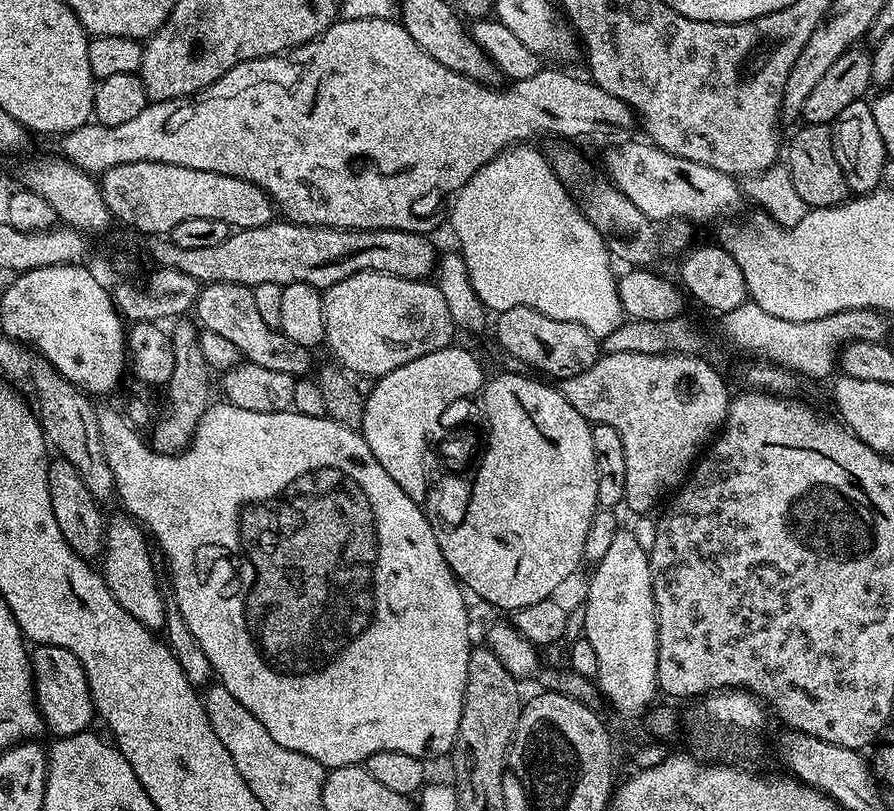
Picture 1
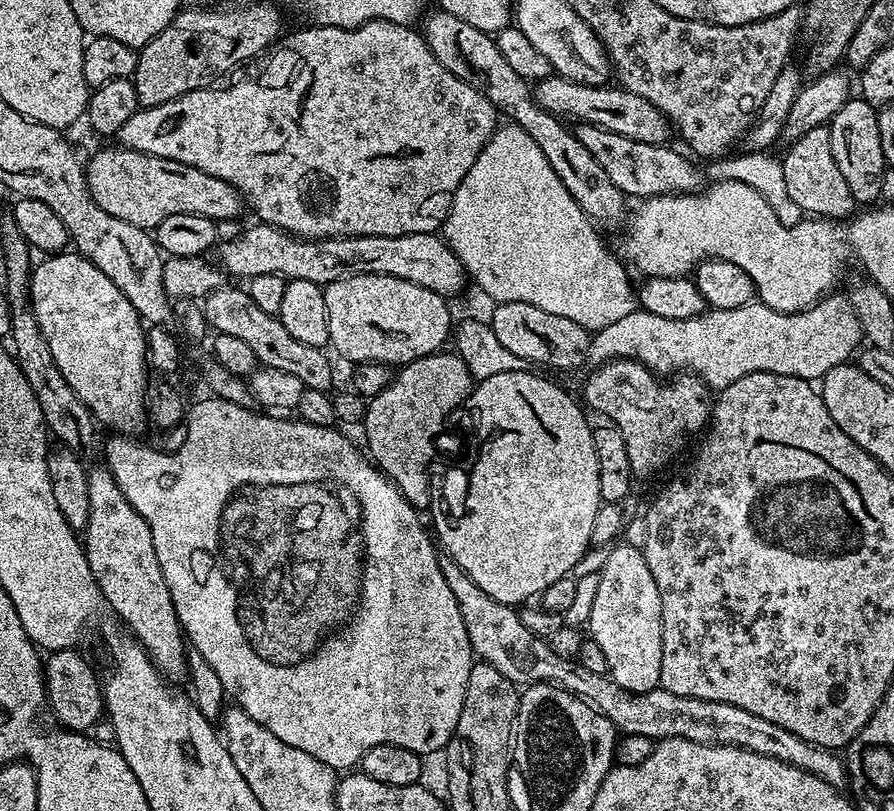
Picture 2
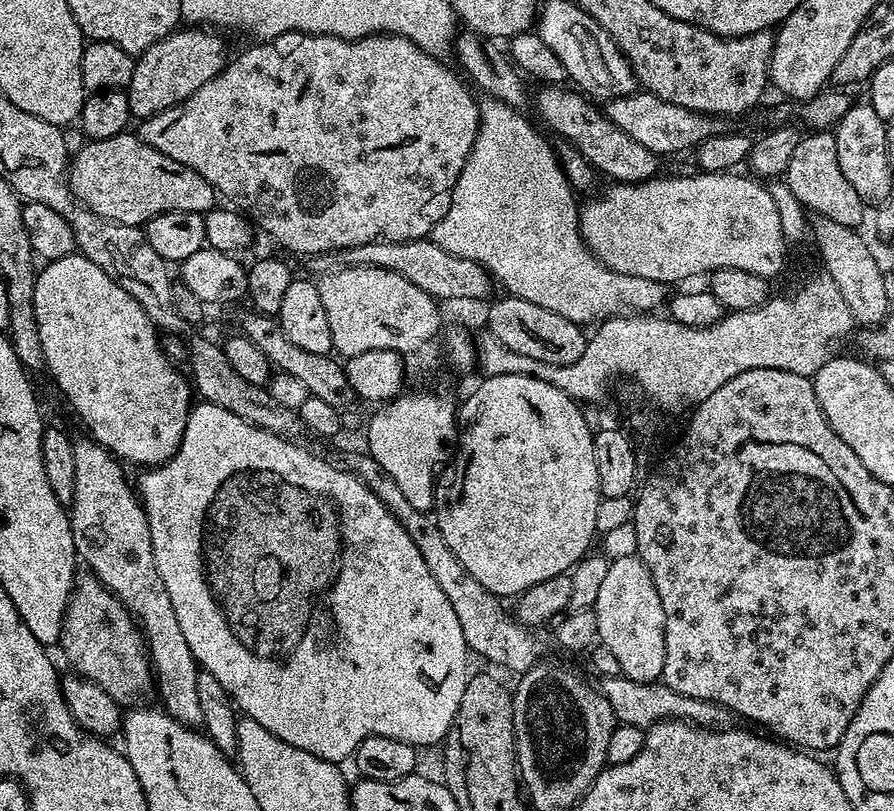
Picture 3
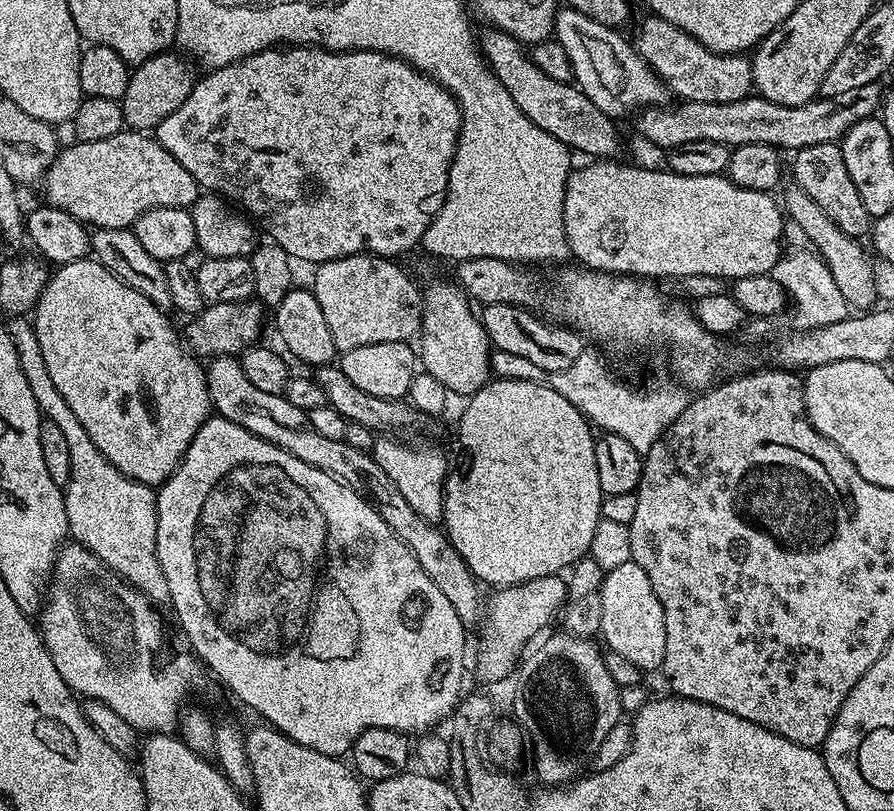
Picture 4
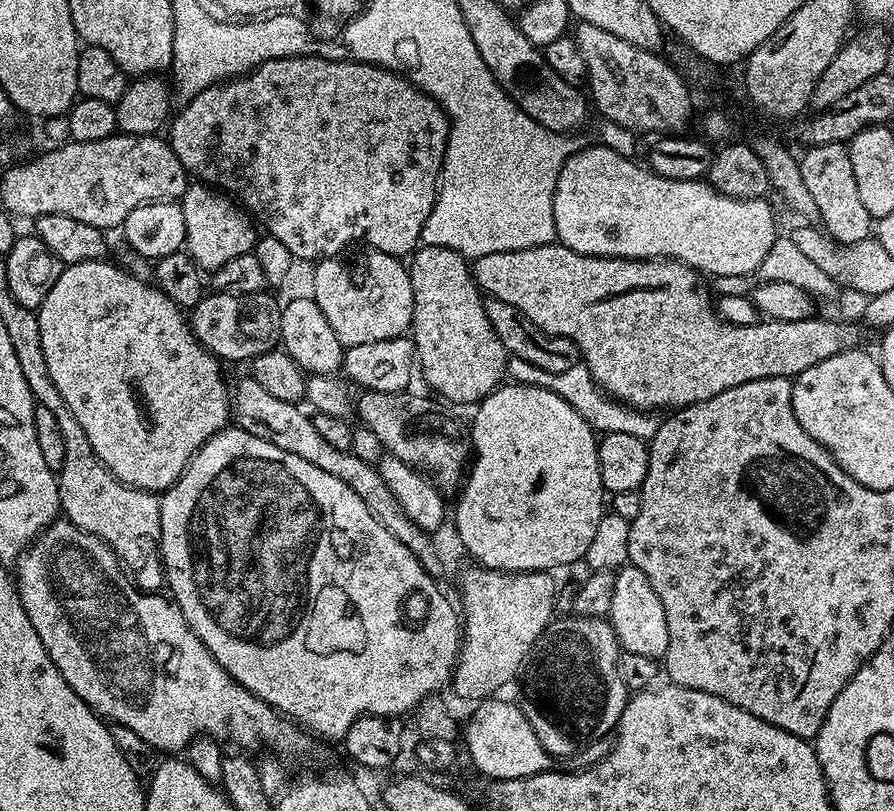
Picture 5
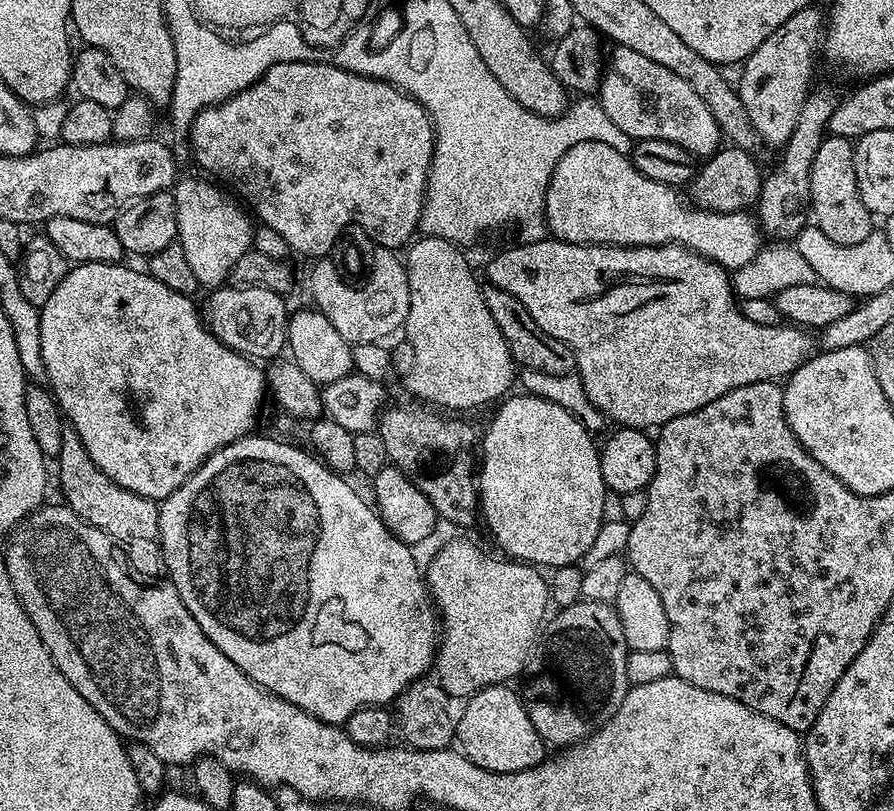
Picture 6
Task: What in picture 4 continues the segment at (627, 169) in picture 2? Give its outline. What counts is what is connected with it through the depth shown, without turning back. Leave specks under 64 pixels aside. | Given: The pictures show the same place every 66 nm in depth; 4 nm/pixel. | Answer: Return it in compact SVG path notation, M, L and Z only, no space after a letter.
M487 29L485 33L480 38L480 49L490 71L498 77L500 84L514 99L518 108L538 126L538 130L546 130L546 134L554 134L554 138L558 138L558 142L562 142L573 153L585 152L588 158L616 158L621 155L619 153L620 132L616 129L617 121L611 116L602 114L602 110L598 110L598 106L594 106L594 102L586 98L582 89L577 88L575 83L554 82L554 78L542 74L542 70L529 58L523 44L508 32L500 29Z

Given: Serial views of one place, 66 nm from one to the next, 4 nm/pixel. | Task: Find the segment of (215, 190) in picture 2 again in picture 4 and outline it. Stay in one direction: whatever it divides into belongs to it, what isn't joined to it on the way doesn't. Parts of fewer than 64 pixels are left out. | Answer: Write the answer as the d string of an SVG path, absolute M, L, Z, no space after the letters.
M125 130L114 134L114 138L98 138L98 142L81 140L69 148L60 148L52 165L42 180L48 191L47 203L58 210L66 210L86 226L93 229L131 229L143 212L151 208L191 209L202 195L200 183L151 135Z

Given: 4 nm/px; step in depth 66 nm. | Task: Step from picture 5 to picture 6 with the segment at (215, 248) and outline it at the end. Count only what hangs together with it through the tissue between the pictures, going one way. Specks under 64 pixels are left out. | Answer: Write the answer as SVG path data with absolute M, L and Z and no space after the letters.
M180 178L174 185L178 218L176 238L186 254L190 270L194 270L197 285L204 287L205 284L205 289L211 290L221 287L231 277L234 262L252 248L254 224L249 213L219 183L203 179Z

